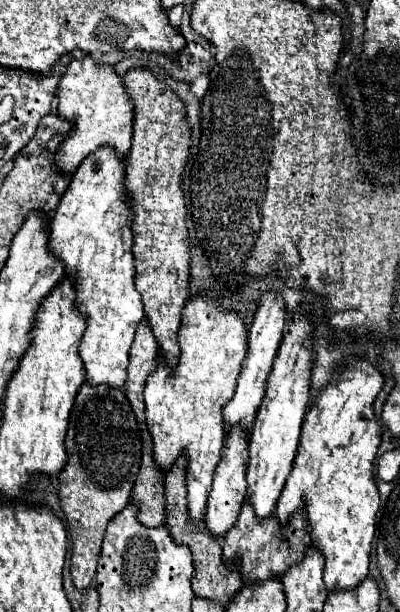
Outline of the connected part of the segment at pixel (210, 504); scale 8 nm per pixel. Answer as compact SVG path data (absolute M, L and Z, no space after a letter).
M235 425L233 431L229 431L229 439L223 447L221 461L219 461L219 465L215 469L215 475L213 475L213 485L211 485L211 491L209 491L209 497L207 497L205 525L219 539L223 539L225 533L235 525L239 509L245 501L245 493L247 493L245 475L247 475L247 463L249 463L249 439L251 439L251 431Z

